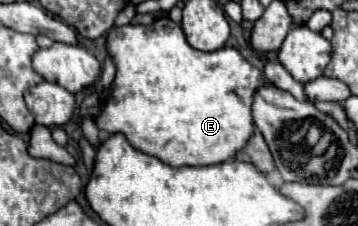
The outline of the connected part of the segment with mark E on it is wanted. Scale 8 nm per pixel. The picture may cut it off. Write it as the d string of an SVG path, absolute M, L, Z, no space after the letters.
M160 18L160 20L156 20L156 22L148 24L148 26L128 24L128 26L122 26L122 28L112 28L108 32L108 38L106 38L106 52L108 52L108 56L112 58L112 62L116 66L116 76L114 76L114 82L110 84L108 100L104 100L102 112L96 116L96 126L100 130L106 130L108 134L122 132L136 150L140 150L144 154L150 154L150 156L156 156L158 160L162 160L168 166L208 166L208 164L218 164L218 162L226 162L226 160L234 158L234 154L238 150L242 150L242 146L248 142L250 134L254 132L250 102L252 102L254 90L258 86L262 86L264 80L262 80L262 72L258 68L254 68L248 60L244 60L238 50L234 50L234 48L220 48L220 50L214 50L214 52L194 50L186 42L186 36L184 36L184 32L182 32L182 28L178 24L174 24L170 18Z

